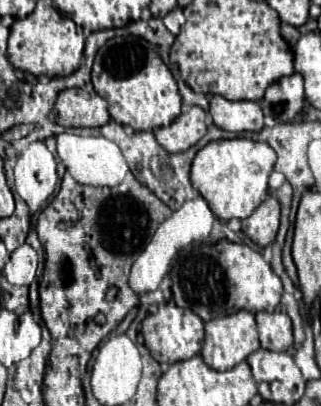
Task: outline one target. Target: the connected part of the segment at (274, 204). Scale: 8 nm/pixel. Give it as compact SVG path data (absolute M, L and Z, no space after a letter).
M269 195L247 219L243 219L243 233L257 243L259 247L267 247L275 241L279 229L279 201Z

